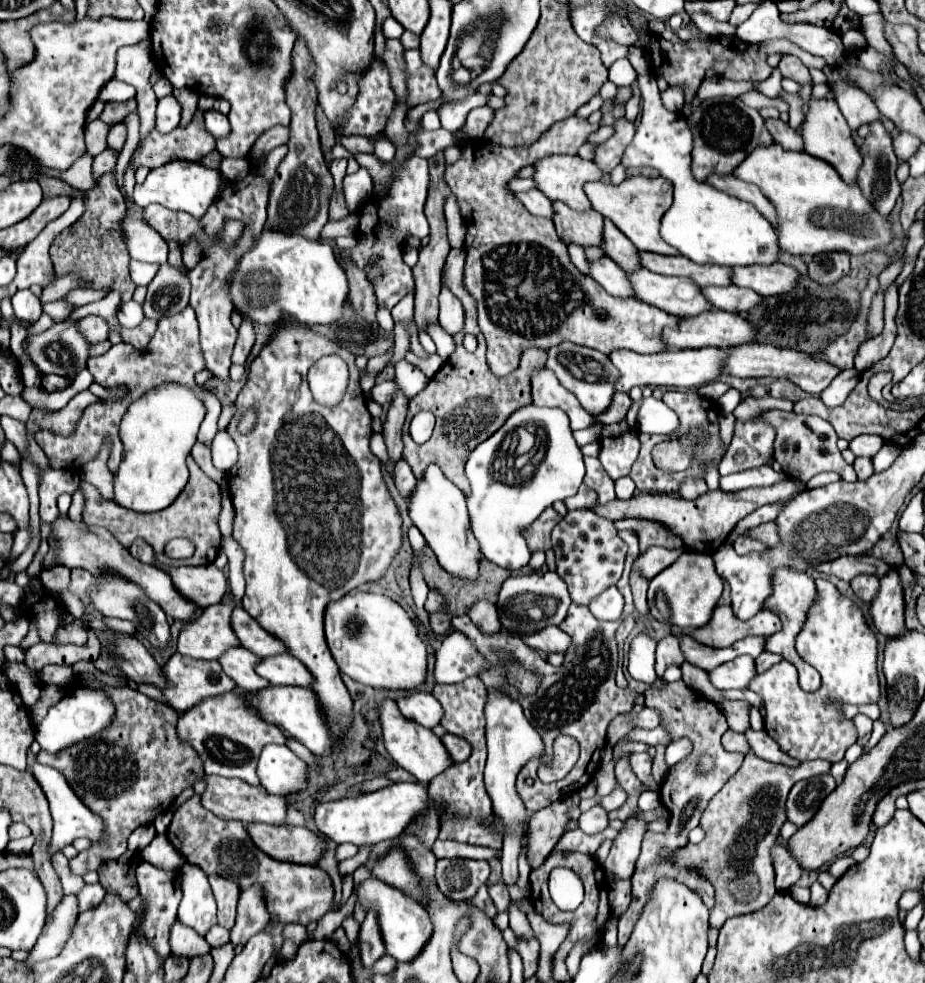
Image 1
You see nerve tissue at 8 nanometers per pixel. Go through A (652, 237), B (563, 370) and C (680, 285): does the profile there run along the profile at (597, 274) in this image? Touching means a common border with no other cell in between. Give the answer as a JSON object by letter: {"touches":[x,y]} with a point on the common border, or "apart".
{"A":"apart","B":"apart","C":{"touches":[631,284]}}

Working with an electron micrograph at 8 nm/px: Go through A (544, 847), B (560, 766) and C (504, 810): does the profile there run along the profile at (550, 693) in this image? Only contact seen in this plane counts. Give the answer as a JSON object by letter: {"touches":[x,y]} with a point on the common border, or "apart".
{"A":{"touches":[555,801]},"B":{"touches":[552,758]},"C":{"touches":[536,731]}}

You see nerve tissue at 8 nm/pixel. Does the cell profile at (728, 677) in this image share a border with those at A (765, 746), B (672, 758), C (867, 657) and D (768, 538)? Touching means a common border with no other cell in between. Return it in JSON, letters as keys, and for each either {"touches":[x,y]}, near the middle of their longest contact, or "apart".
{"A":"apart","B":"apart","C":{"touches":[752,680]},"D":"apart"}

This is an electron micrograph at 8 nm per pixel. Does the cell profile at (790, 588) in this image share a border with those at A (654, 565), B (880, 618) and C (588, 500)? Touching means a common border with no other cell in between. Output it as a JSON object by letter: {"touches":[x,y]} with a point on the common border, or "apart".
{"A":"apart","B":"apart","C":"apart"}

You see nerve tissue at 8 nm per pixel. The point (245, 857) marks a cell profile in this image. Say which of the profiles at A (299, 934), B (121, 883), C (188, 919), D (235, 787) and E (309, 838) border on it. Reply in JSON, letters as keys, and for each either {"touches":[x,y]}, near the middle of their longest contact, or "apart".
{"A":{"touches":[288,924]},"B":"apart","C":{"touches":[197,866]},"D":{"touches":[217,815]},"E":{"touches":[270,855]}}

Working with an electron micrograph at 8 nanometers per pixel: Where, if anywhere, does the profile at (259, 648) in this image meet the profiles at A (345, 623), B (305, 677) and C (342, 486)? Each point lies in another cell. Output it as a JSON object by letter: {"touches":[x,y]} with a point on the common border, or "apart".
{"A":"apart","B":{"touches":[274,655]},"C":{"touches":[263,627]}}

